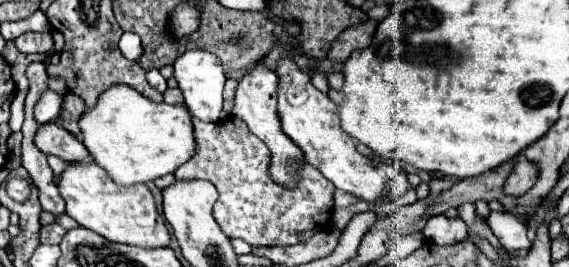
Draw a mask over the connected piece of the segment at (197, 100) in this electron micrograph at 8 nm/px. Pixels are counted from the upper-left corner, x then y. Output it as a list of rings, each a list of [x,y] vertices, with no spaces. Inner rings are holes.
[[[189,49],[175,61],[173,69],[175,69],[173,77],[177,79],[177,87],[185,95],[185,103],[189,105],[191,115],[207,123],[219,121],[223,113],[223,85],[225,85],[225,71],[221,59],[203,49]]]

